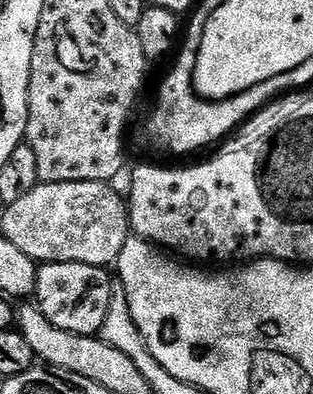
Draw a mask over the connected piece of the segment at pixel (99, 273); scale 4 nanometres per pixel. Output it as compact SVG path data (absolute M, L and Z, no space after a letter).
M47 263L37 267L37 283L32 297L55 328L63 328L63 332L75 332L79 336L97 336L103 328L103 320L107 320L114 285L114 275L103 266Z

